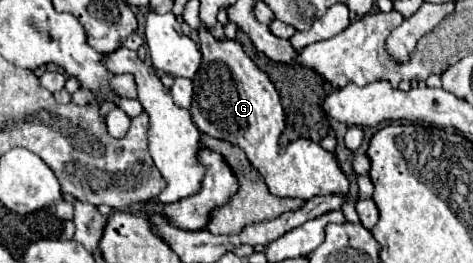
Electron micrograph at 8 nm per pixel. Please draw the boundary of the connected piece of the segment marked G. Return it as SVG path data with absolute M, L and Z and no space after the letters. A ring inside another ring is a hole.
M204 26L200 34L202 64L194 78L192 118L196 126L212 136L244 150L250 164L262 174L270 192L282 198L304 198L346 194L348 180L332 152L314 140L294 140L278 152L278 136L284 130L284 110L270 78L246 56L236 40L218 40Z

